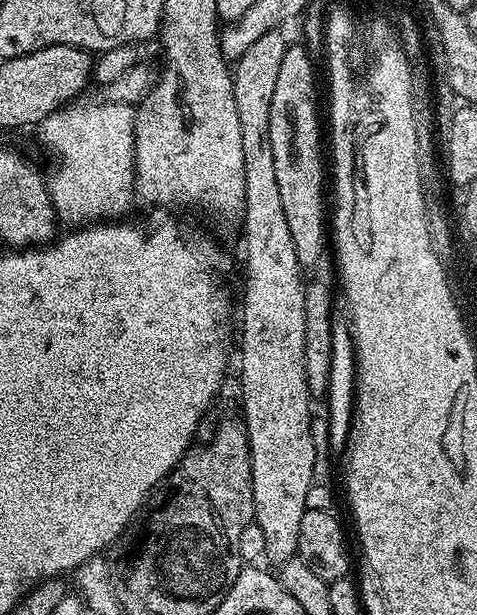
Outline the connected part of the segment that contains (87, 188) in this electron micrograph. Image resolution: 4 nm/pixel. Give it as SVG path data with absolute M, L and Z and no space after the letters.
M99 103L89 109L72 109L61 107L50 114L38 125L40 141L56 153L60 162L52 174L47 174L46 184L52 205L56 209L57 222L68 224L68 227L87 227L93 223L108 223L120 219L134 201L136 192L136 145L133 143L134 123L133 110L126 105L109 105Z

